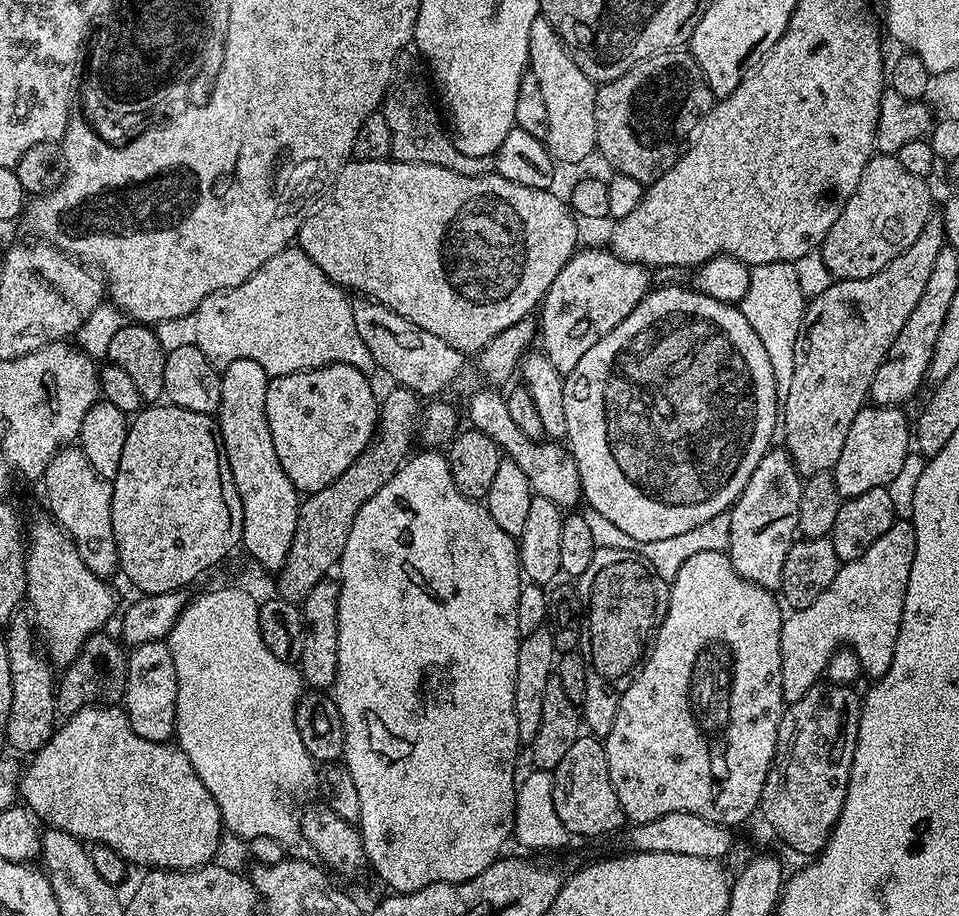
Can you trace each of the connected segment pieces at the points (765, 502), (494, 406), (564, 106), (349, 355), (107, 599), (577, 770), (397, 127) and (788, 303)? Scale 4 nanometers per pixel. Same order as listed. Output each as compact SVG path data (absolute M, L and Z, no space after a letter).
M769 447L730 509L732 516L726 554L742 578L769 590L779 589L786 554L798 536L798 506L803 493L800 471L788 456L787 448Z
M484 386L481 392L476 392L469 398L468 420L472 423L469 425L475 431L486 434L486 438L494 438L501 453L521 467L522 474L526 474L535 495L550 498L550 502L554 502L561 510L579 509L576 507L582 504L584 486L580 481L578 462L574 462L571 451L563 443L545 442L522 434L518 426L514 426L514 418L510 418L507 399L496 392L499 391Z
M537 16L530 25L530 46L528 47L528 66L542 86L542 98L546 102L546 122L548 135L546 143L553 161L576 164L597 151L596 123L594 122L594 98L597 85L574 62L568 45L550 26L545 16Z
M298 246L283 248L270 258L242 286L215 292L197 306L196 347L217 366L235 360L258 362L268 377L309 372L327 364L354 366L358 371L377 371L366 342L354 327L349 293L335 284Z
M51 515L36 516L32 525L26 528L26 555L24 557L24 595L26 608L30 613L30 623L46 653L47 659L57 669L63 670L82 650L82 646L98 631L105 627L104 623L112 616L116 608L116 596L105 577L94 574L86 562L78 554L74 542L64 532L63 526L56 523Z
M582 734L566 750L566 758L558 762L552 772L554 782L554 810L562 818L562 826L573 837L608 836L619 833L625 827L626 817L614 794L614 782L610 782L610 766L606 766L606 750L603 743L591 734Z
M411 51L401 52L392 70L392 80L388 84L382 105L384 117L386 122L390 122L392 131L391 159L405 160L411 164L442 166L446 170L454 170L454 174L463 176L487 176L495 173L495 159L467 156L454 146L445 125L444 128L440 125L440 116L436 113L436 104L432 101L432 92L428 89L428 84L430 85L430 80L426 75L425 65Z
M779 260L751 265L750 282L738 307L746 322L754 326L754 334L758 334L762 346L766 346L766 355L770 357L770 366L774 370L776 403L782 406L786 402L786 394L790 394L790 381L794 378L794 342L798 342L798 330L806 307L802 286L798 286L795 263Z

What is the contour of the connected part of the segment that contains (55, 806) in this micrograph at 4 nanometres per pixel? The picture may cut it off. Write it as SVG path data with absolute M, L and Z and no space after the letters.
M120 706L83 708L67 717L63 723L53 731L50 742L39 748L29 759L32 761L29 762L28 768L26 764L20 777L19 799L23 801L29 813L37 821L43 822L45 820L45 825L48 828L66 830L66 834L77 836L85 842L105 844L107 848L113 848L123 860L128 861L129 865L132 866L149 864L147 867L152 870L187 870L189 868L202 868L215 857L212 855L220 848L220 835L225 835L226 832L224 819L220 817L218 802L214 802L210 790L206 790L202 778L198 778L194 766L190 766L190 758L186 758L186 754L179 746L172 742L159 744L158 742L150 742L146 738L138 738L138 734L134 734L134 730L128 725L128 716L123 707Z

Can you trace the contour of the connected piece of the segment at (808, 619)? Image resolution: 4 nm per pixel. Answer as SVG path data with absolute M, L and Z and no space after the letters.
M897 519L895 524L890 526L890 530L886 530L886 534L882 534L882 538L878 538L878 542L874 542L874 546L870 546L870 550L866 550L866 554L862 554L858 558L841 563L838 574L834 574L834 582L830 582L830 586L826 586L826 590L822 590L822 595L810 606L798 608L789 611L784 616L784 625L782 626L782 694L784 695L785 705L798 702L806 694L806 690L810 690L810 686L814 686L825 675L830 658L836 653L837 648L841 646L851 646L858 654L860 659L860 667L865 677L879 678L886 674L886 670L890 670L890 662L894 662L894 646L898 642L898 630L902 626L902 606L906 598L906 586L910 578L910 566L914 562L914 550L916 549L916 528L913 526L911 519Z

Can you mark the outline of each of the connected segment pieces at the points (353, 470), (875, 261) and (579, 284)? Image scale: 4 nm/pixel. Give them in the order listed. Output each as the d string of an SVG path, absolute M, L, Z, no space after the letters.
M396 386L393 389L379 405L376 435L364 453L350 467L342 470L342 474L338 474L330 486L303 497L298 526L294 530L294 542L290 542L286 562L275 573L275 595L288 603L299 605L306 594L310 594L310 590L314 590L314 586L318 586L318 582L325 580L331 573L328 571L331 568L333 571L339 565L350 526L354 526L358 510L362 510L362 506L370 502L370 498L374 498L374 494L378 494L378 490L382 490L390 478L394 478L394 474L413 451L412 439L415 441L418 436L422 404L416 393L408 388Z
M873 155L872 161L862 174L862 182L858 182L858 190L854 190L842 214L838 214L834 226L830 226L824 243L818 249L833 278L836 280L870 278L878 274L878 270L894 262L894 258L898 258L898 254L902 254L906 246L911 246L918 238L918 234L922 234L922 228L926 226L928 219L934 215L934 208L932 208L934 192L931 187L928 189L928 185L930 184L927 179L910 174L895 155Z
M583 248L573 252L566 266L562 266L538 312L542 340L544 336L542 351L553 363L554 370L561 374L572 372L574 366L578 366L578 358L582 358L594 342L606 338L650 291L650 272L645 265L626 262L610 250Z

